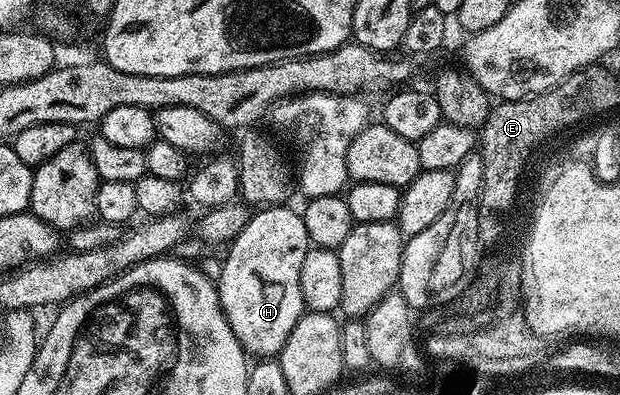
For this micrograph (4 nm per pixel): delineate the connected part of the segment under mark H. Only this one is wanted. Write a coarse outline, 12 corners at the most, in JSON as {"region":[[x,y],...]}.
{"region":[[256,211],[226,249],[219,305],[274,357],[305,312],[302,215]]}

